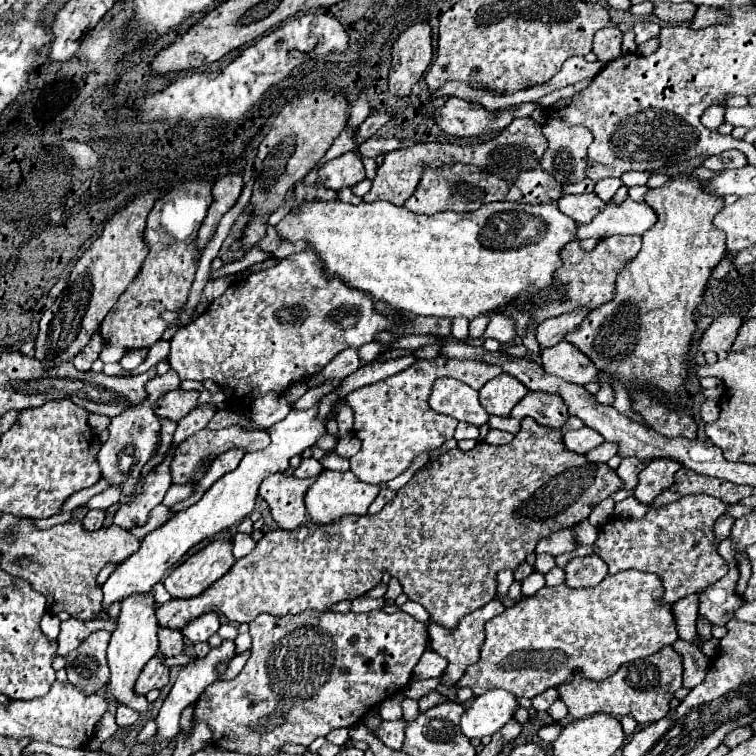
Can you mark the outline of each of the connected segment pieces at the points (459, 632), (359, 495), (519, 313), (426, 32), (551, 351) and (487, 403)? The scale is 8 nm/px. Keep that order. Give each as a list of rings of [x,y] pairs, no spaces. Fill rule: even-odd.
[[[492,599],[492,601],[490,601],[490,603],[486,603],[484,607],[480,607],[480,609],[472,611],[472,613],[464,615],[464,617],[458,621],[458,625],[456,625],[454,629],[446,629],[446,627],[442,627],[442,625],[434,623],[432,619],[428,621],[430,649],[432,649],[434,653],[442,655],[442,657],[448,661],[448,667],[444,669],[444,673],[442,673],[442,677],[440,677],[440,681],[442,681],[446,687],[456,687],[456,685],[458,685],[458,681],[462,679],[462,675],[466,673],[468,665],[472,665],[472,663],[476,663],[476,661],[478,661],[478,657],[480,657],[478,649],[482,647],[484,623],[486,623],[488,619],[492,619],[492,617],[500,615],[502,611],[504,611],[504,605],[502,605],[498,599]]]
[[[322,471],[316,481],[308,487],[304,495],[304,505],[308,509],[308,515],[314,523],[330,523],[336,521],[342,515],[366,515],[370,503],[376,499],[380,487],[378,485],[366,485],[354,477],[350,471]]]
[[[614,235],[614,237],[602,239],[592,251],[582,251],[578,247],[578,241],[570,241],[568,245],[564,245],[560,249],[562,267],[560,267],[560,271],[554,273],[554,285],[550,285],[548,289],[534,287],[530,291],[522,291],[522,295],[518,295],[506,307],[498,307],[492,313],[504,313],[510,319],[514,319],[516,339],[524,339],[526,331],[528,331],[528,323],[532,323],[532,321],[542,323],[554,315],[558,317],[568,311],[572,313],[574,309],[592,311],[614,299],[616,277],[622,271],[622,267],[626,265],[626,261],[630,261],[632,257],[638,255],[640,245],[642,245],[642,241],[638,235]],[[560,285],[564,287],[564,293],[560,291]]]
[[[428,17],[418,19],[392,45],[392,65],[390,65],[390,87],[392,95],[410,95],[412,87],[424,75],[432,59],[432,31]]]
[[[566,341],[544,349],[540,353],[540,365],[546,373],[562,377],[576,385],[586,385],[598,379],[598,369],[594,367],[594,363]]]
[[[502,373],[482,387],[482,393],[478,399],[488,415],[504,417],[526,393],[528,389],[516,377]]]

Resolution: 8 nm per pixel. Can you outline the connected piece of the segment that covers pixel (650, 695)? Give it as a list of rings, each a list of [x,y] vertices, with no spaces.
[[[666,645],[664,649],[646,659],[622,665],[612,677],[604,681],[574,677],[570,683],[562,683],[556,689],[560,693],[560,699],[566,703],[568,713],[574,719],[582,719],[594,713],[608,713],[614,717],[630,715],[638,723],[656,723],[668,715],[670,711],[668,705],[674,697],[674,691],[680,687],[682,687],[682,657],[670,645]]]

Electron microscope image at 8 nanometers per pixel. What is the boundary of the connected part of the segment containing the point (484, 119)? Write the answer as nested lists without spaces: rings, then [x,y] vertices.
[[[448,97],[446,103],[432,113],[432,117],[444,133],[454,137],[472,137],[484,131],[500,131],[516,117],[530,117],[536,107],[536,103],[522,103],[516,113],[500,113],[492,117],[492,113],[480,105],[472,105],[458,97]]]

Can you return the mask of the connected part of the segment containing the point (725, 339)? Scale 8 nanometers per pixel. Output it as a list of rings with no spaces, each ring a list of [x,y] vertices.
[[[722,315],[722,317],[716,317],[710,327],[702,333],[702,339],[698,343],[700,351],[730,351],[734,339],[736,339],[736,333],[742,325],[742,319],[736,317],[736,315]]]

